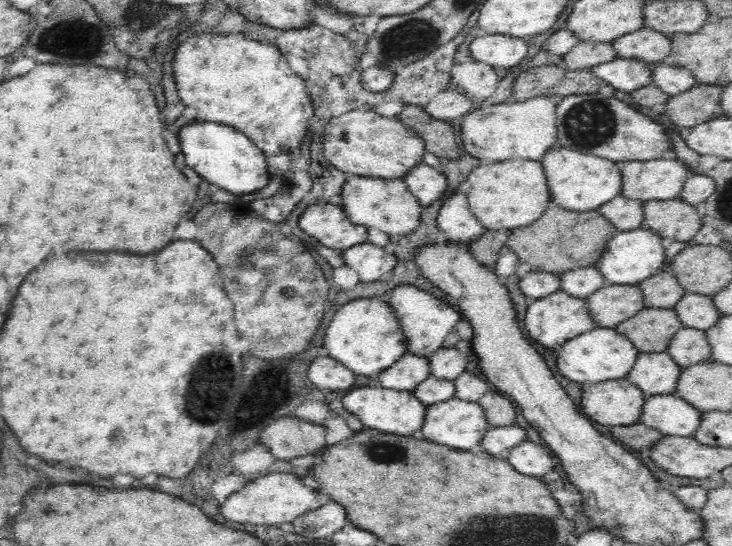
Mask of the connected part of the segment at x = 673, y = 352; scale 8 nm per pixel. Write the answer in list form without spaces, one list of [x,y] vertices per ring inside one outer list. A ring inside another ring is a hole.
[[[689,327],[680,328],[671,336],[665,352],[680,368],[688,368],[711,359],[712,356],[706,332]]]

